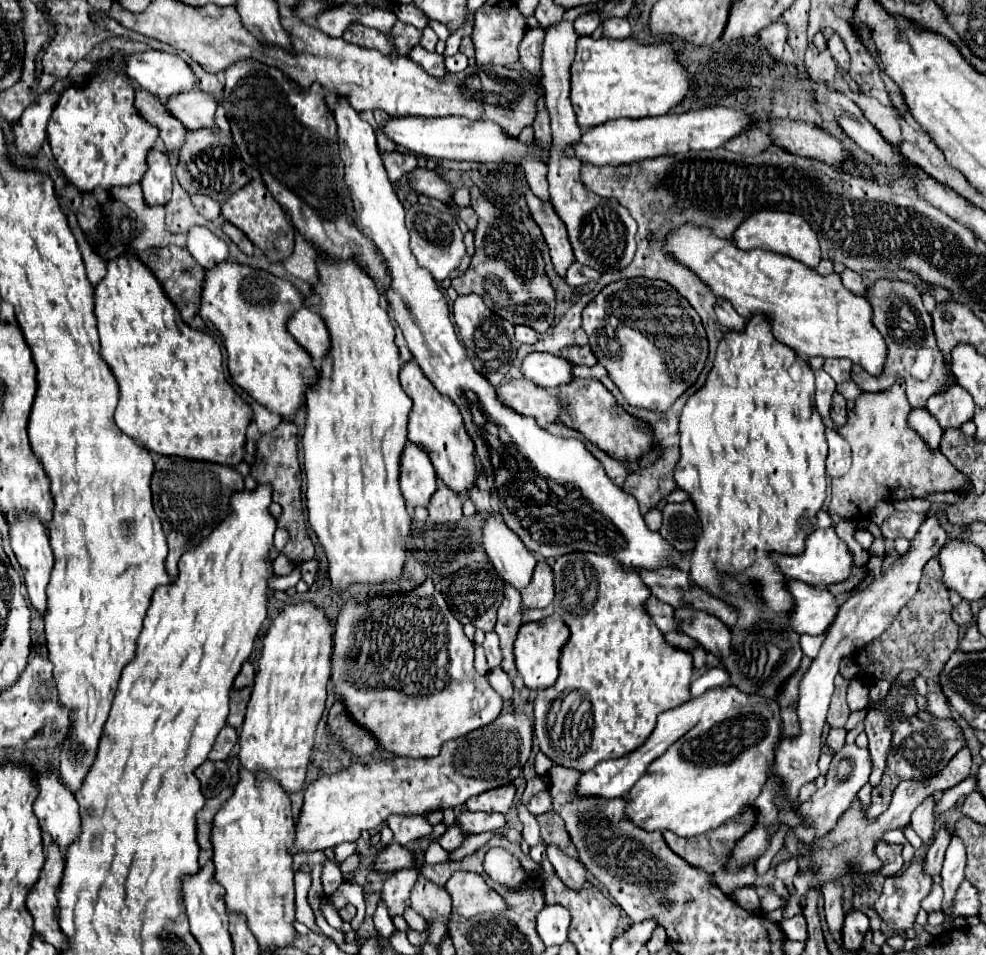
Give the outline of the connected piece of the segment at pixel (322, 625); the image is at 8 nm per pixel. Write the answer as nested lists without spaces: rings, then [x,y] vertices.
[[[300,601],[286,605],[264,637],[252,699],[240,735],[240,765],[250,771],[264,767],[258,775],[278,779],[288,793],[304,787],[314,731],[326,703],[332,635],[334,625],[324,609],[314,601]]]

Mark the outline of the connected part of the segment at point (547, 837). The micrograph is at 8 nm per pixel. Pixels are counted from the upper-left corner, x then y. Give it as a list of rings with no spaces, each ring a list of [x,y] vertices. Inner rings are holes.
[[[552,809],[550,813],[550,819],[546,817],[540,817],[540,835],[542,835],[542,841],[544,843],[554,843],[558,845],[566,855],[578,859],[578,853],[576,853],[576,847],[572,845],[572,839],[568,837],[566,829],[564,829],[564,821],[560,819],[560,815]]]

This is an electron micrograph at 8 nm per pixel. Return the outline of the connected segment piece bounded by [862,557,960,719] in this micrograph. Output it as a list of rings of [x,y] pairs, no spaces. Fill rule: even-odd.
[[[932,557],[924,565],[918,593],[908,601],[908,605],[904,605],[904,609],[900,609],[892,627],[878,639],[864,645],[862,649],[864,651],[864,683],[872,685],[872,681],[878,681],[878,679],[890,681],[890,677],[896,677],[896,673],[904,669],[914,669],[920,677],[926,679],[926,685],[928,685],[926,711],[938,719],[948,719],[950,705],[946,703],[940,691],[938,675],[944,663],[948,661],[948,657],[958,649],[958,639],[960,639],[960,633],[958,633],[960,627],[952,621],[950,611],[952,611],[952,603],[948,599],[948,589],[942,583],[940,563],[936,557]]]

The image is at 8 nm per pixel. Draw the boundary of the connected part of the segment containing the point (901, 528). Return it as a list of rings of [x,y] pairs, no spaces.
[[[892,513],[880,527],[882,535],[886,539],[898,539],[898,537],[906,537],[906,539],[914,539],[918,527],[920,527],[922,517],[916,513]]]

